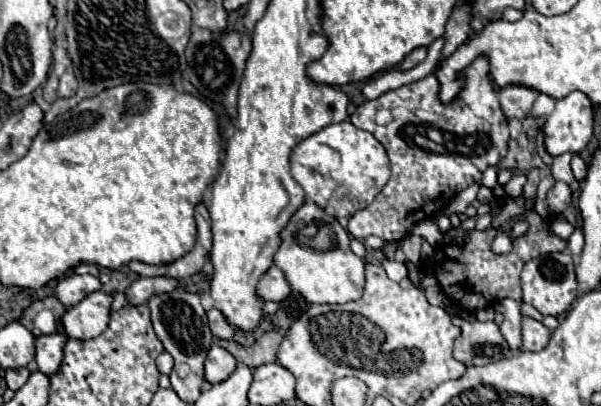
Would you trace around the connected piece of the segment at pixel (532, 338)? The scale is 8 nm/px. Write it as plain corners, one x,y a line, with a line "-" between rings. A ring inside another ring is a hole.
524,317
522,319
522,349
524,351
540,351
548,345
552,331
544,327
540,321

